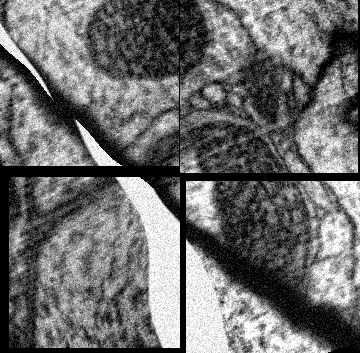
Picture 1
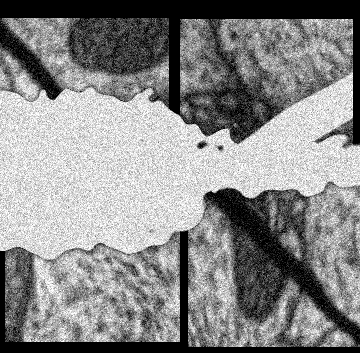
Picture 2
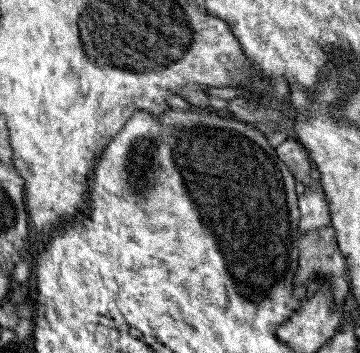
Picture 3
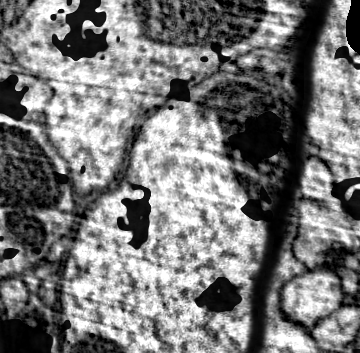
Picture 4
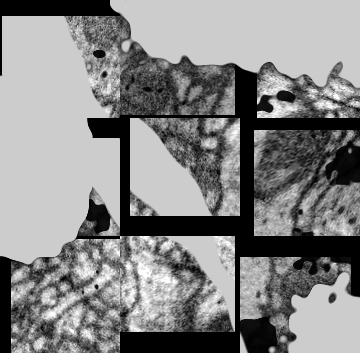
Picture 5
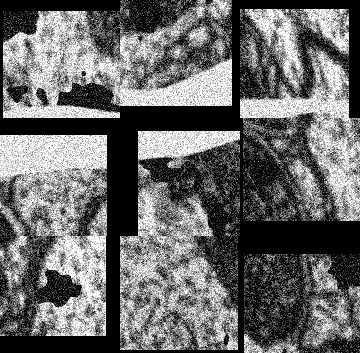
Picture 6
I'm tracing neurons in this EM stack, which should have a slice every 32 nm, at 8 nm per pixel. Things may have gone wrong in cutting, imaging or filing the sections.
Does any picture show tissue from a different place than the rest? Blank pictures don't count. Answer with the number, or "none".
5

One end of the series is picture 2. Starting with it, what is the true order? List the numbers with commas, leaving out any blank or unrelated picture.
2, 3, 1, 6, 4

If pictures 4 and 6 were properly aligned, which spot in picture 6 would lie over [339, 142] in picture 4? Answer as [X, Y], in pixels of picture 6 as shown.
[353, 194]

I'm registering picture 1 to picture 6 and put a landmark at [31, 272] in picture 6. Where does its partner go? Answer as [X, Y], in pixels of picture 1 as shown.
[32, 247]

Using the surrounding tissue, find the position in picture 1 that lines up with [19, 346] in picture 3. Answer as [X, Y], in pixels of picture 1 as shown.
[19, 335]

